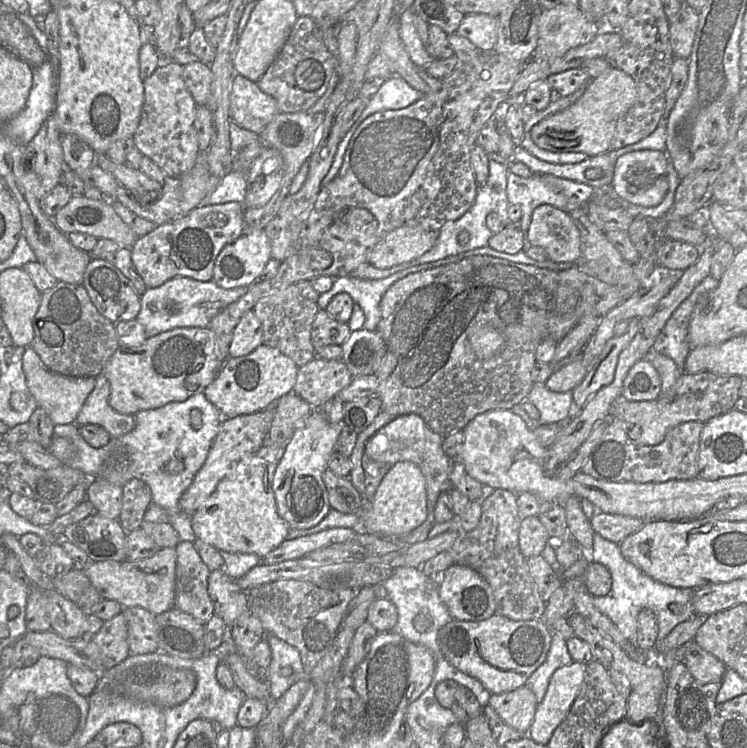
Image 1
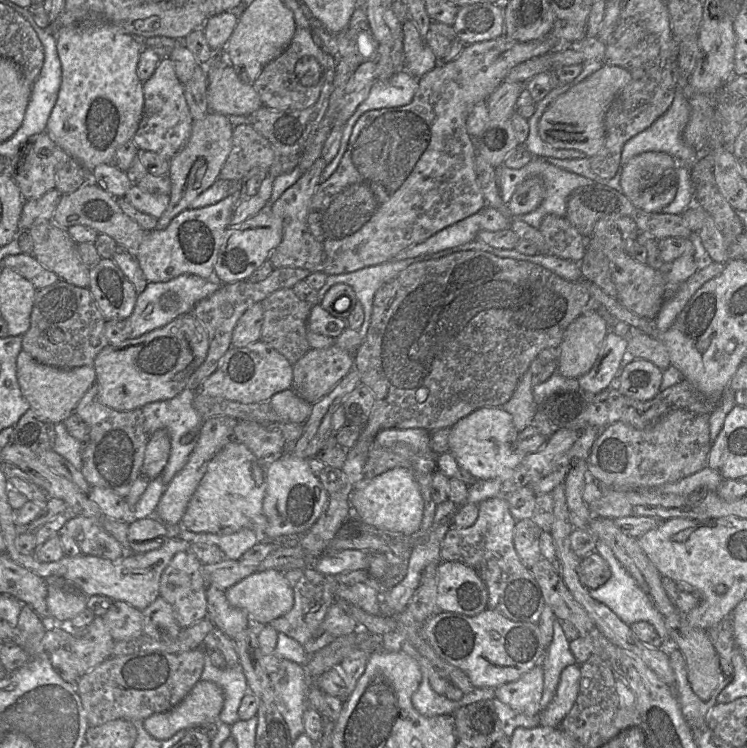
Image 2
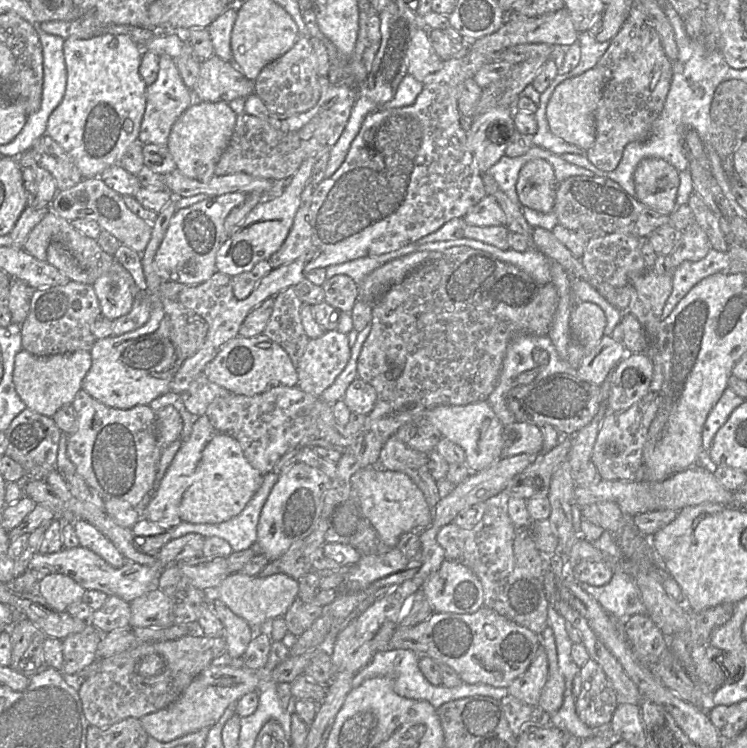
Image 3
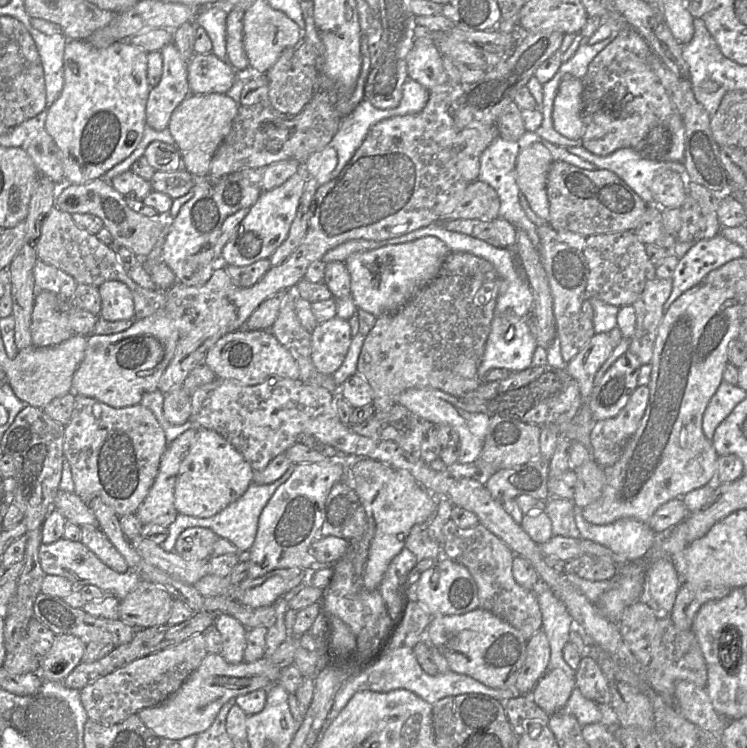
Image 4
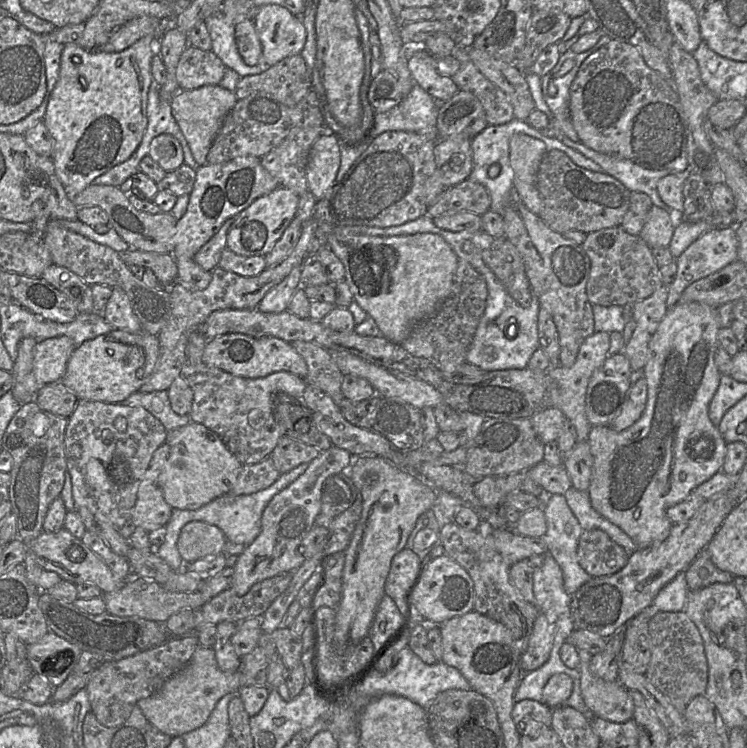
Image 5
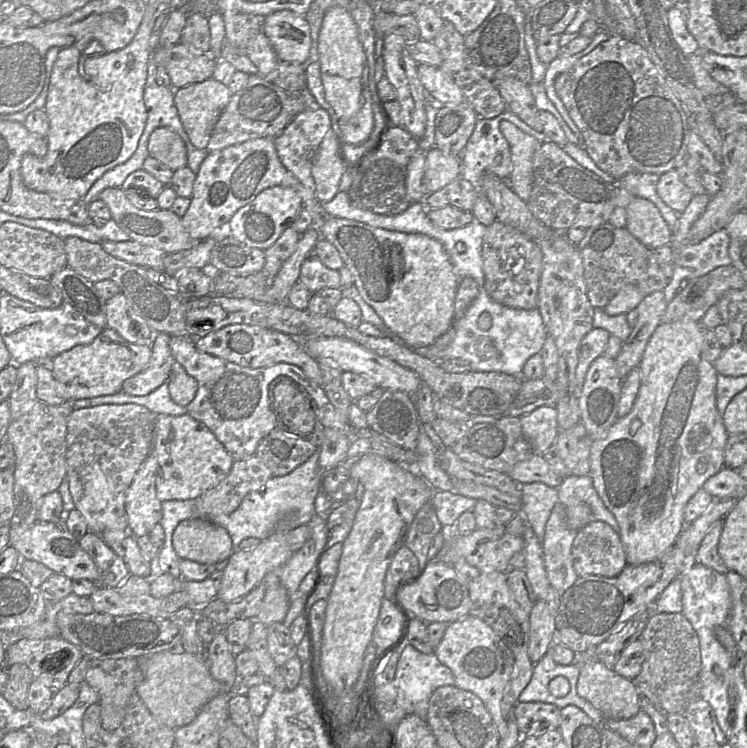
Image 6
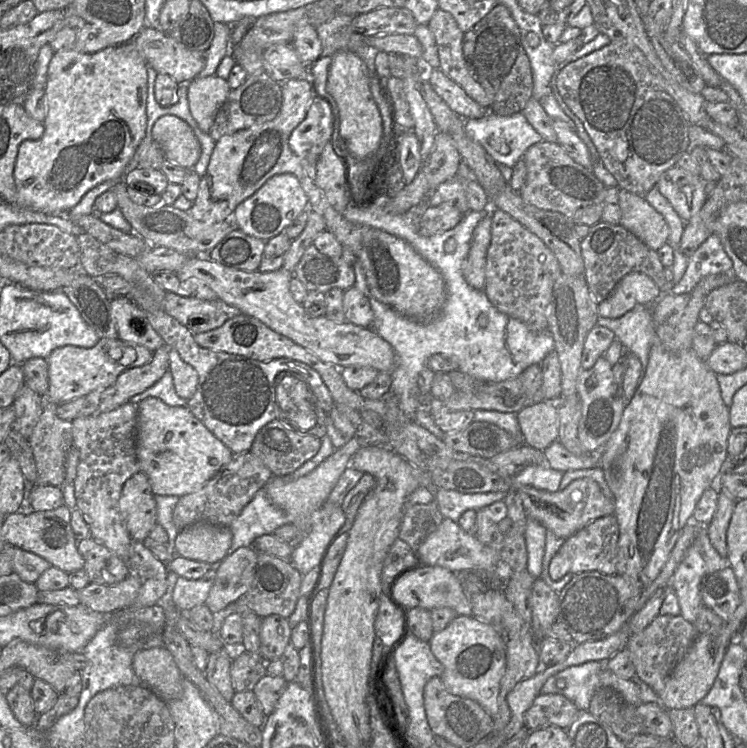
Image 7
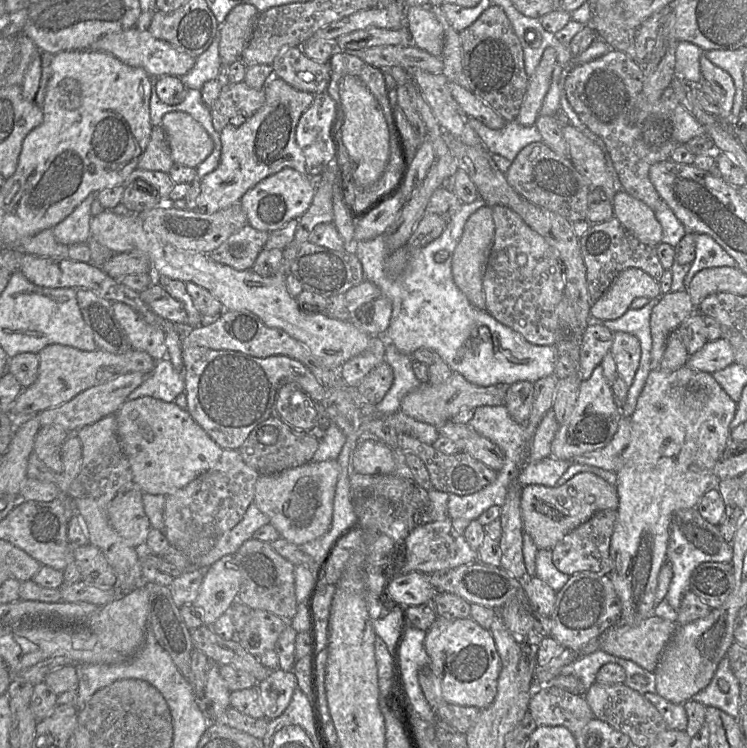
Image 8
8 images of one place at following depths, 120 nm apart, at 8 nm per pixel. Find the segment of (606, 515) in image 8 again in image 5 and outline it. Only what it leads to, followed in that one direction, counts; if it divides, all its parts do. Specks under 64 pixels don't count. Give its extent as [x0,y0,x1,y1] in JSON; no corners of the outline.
[578,529,629,577]

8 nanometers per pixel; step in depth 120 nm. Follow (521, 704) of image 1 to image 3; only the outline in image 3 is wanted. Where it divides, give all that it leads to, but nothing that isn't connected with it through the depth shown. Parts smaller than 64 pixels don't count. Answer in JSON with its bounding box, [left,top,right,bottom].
[507,647,548,705]

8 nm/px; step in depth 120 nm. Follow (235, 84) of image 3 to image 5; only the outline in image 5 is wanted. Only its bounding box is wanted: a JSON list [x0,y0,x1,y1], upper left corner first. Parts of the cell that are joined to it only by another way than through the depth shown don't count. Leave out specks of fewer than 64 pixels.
[176,45,226,90]

